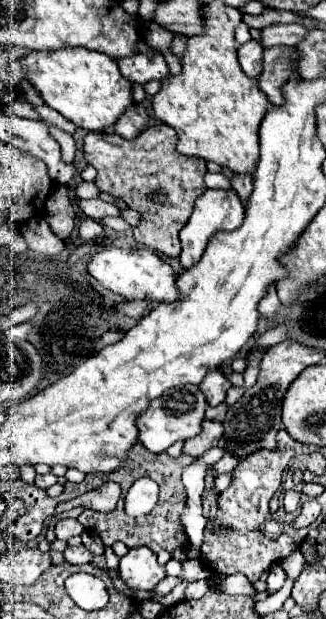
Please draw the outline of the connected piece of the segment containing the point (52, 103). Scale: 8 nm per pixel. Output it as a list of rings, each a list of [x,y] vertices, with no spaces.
[[[87,49],[35,51],[23,59],[23,73],[35,85],[45,105],[87,131],[111,129],[133,107],[133,83],[125,79],[113,57]]]

